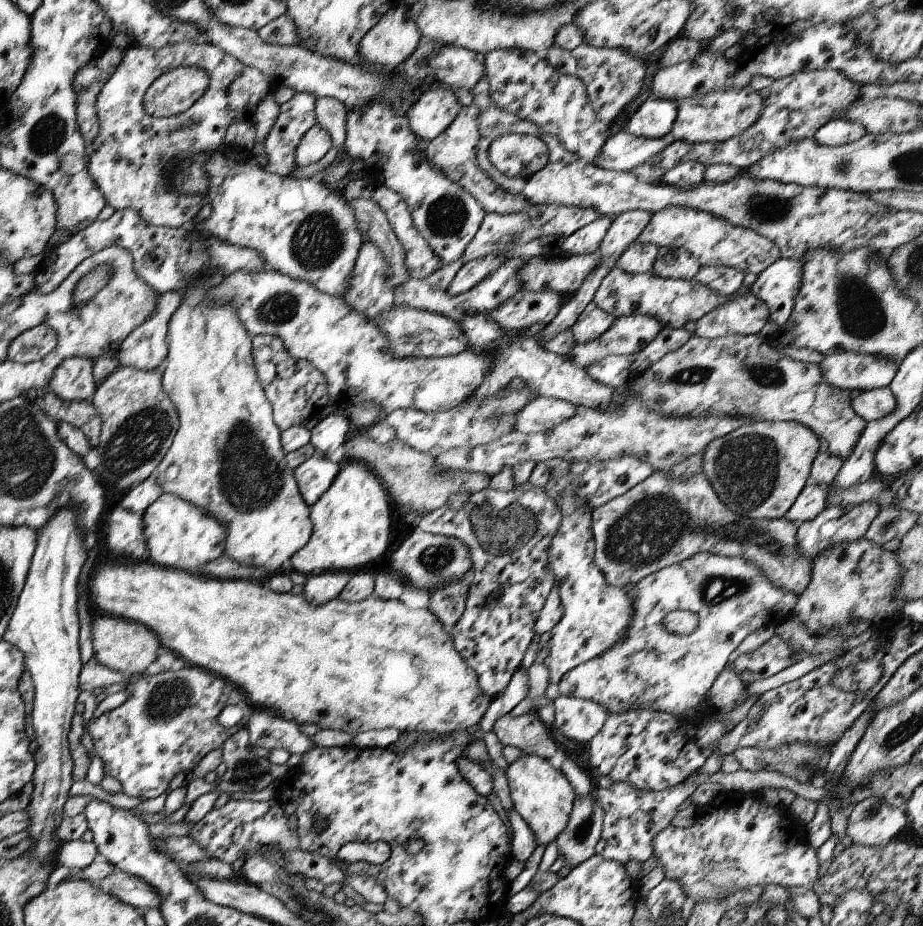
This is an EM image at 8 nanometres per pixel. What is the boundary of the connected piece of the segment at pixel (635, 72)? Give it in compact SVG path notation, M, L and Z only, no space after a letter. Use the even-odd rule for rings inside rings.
M585 43L572 51L553 45L546 50L545 60L556 72L576 76L584 82L596 116L606 124L612 124L624 106L630 104L642 92L647 69L641 57L635 57L624 50L590 47Z

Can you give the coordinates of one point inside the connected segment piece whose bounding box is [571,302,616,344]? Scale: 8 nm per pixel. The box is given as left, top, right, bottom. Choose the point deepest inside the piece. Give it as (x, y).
(593, 322)

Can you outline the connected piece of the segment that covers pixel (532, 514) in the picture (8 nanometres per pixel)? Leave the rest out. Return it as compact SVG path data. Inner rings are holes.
M530 480L522 486L514 486L510 492L489 487L474 490L464 508L453 510L444 506L426 514L416 524L424 532L458 538L470 550L474 576L470 582L465 612L448 631L459 657L476 672L478 686L484 696L492 700L501 695L513 674L521 668L526 649L536 635L534 624L538 622L538 616L557 580L548 568L548 548L554 534L560 530L560 524L562 512L554 498L542 488L530 484Z

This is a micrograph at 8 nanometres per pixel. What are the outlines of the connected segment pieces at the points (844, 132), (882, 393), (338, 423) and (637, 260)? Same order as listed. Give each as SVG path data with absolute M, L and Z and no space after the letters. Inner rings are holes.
M830 120L824 124L814 136L814 142L820 145L830 147L838 147L852 142L856 142L867 134L866 130L858 124L858 122L850 122L850 120Z
M890 386L857 392L851 401L851 406L868 423L892 414L892 410L896 408L896 396L892 394Z
M330 414L314 426L311 443L316 452L330 456L344 445L350 430L350 421L342 414Z
M634 242L618 258L615 267L627 274L651 272L658 252L659 247L656 244Z

